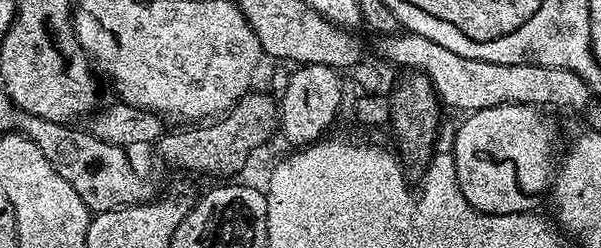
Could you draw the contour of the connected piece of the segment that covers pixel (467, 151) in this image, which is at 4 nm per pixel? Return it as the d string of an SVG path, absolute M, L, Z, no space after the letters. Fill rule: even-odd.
M503 104L467 113L459 121L456 141L451 152L456 163L458 186L474 210L494 214L526 212L533 207L532 200L549 191L554 180L552 143L556 140L556 128L543 116L539 107L530 104Z

